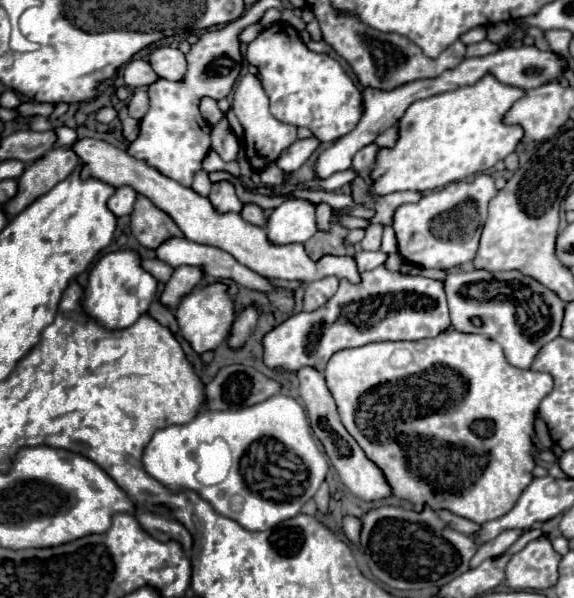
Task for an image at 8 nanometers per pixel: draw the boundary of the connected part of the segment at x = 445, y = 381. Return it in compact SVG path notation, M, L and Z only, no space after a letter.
M441 332L435 338L423 338L423 340L415 340L415 342L407 342L407 340L399 340L399 342L371 342L359 348L345 348L339 350L331 356L331 360L327 362L325 368L325 380L327 386L335 398L337 404L337 412L339 418L343 422L343 426L347 428L347 432L357 440L357 444L363 448L363 452L367 454L369 460L373 460L387 476L389 486L393 488L393 494L401 500L407 500L413 504L415 512L423 512L425 506L429 506L431 510L449 510L457 516L469 518L477 524L483 524L487 520L495 520L503 514L507 514L513 506L515 500L521 496L521 492L527 488L527 484L533 480L531 472L535 468L535 460L531 456L533 450L533 422L535 422L535 412L539 402L551 392L553 388L553 378L545 372L533 372L533 370L521 370L511 366L505 356L501 346L487 338L487 336L479 336L479 334L463 334L463 332Z

